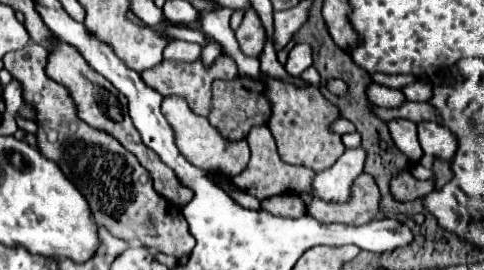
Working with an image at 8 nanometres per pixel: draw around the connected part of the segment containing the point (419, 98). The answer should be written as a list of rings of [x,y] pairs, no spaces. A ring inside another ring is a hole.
[[[419,80],[403,88],[403,94],[411,102],[427,102],[433,96],[433,84],[429,80]]]

